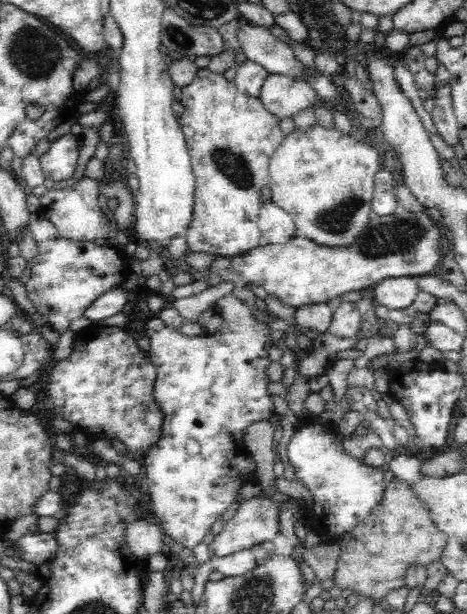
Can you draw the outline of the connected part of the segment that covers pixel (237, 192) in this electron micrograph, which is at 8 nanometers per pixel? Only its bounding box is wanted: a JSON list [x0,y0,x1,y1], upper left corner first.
[179,67,283,256]

